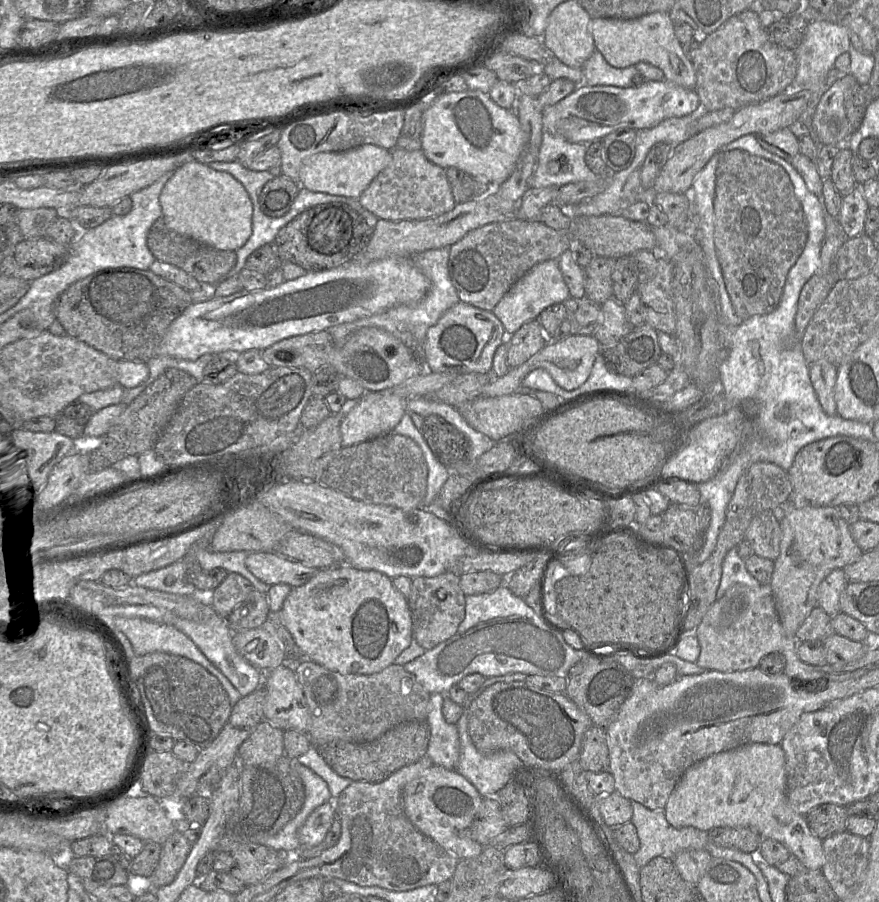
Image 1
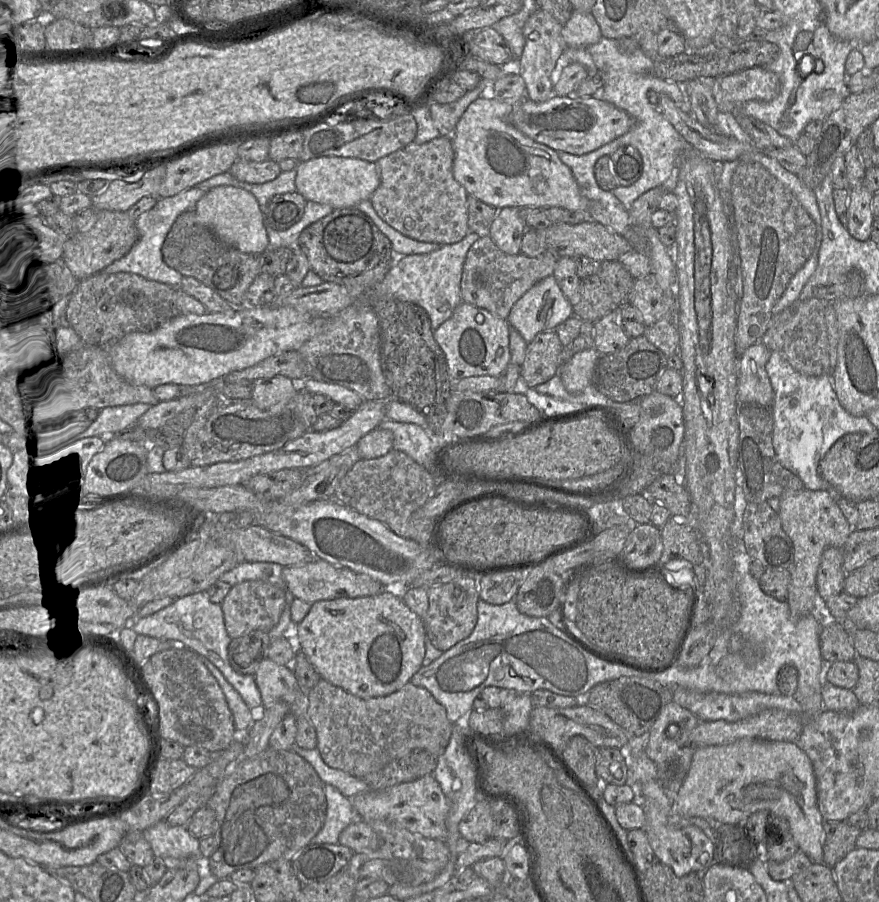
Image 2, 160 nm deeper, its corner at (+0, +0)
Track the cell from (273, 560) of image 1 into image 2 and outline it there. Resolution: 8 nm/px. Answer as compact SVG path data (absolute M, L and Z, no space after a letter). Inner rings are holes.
M314 559L303 565L283 567L282 577L293 597L311 605L318 601L334 600L342 597L360 598L375 596L386 589L384 585L367 575L355 573L344 567L337 567L322 559Z

